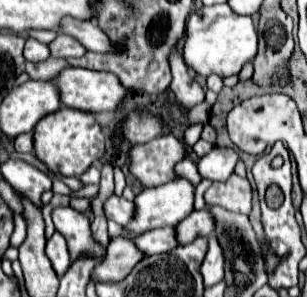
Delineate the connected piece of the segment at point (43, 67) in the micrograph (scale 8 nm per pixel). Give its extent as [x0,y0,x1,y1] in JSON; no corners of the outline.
[24,57,66,81]

